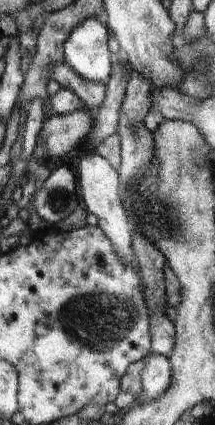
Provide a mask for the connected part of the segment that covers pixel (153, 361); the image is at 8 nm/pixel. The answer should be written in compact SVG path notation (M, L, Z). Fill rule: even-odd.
M148 354L144 358L145 366L141 371L143 391L150 400L160 398L172 384L173 366L165 356Z

